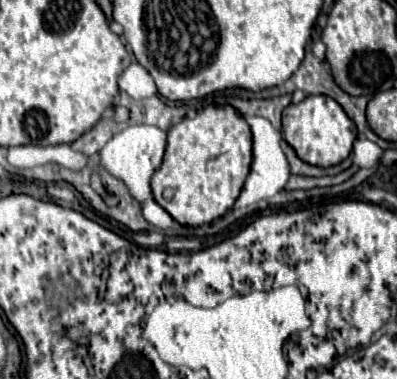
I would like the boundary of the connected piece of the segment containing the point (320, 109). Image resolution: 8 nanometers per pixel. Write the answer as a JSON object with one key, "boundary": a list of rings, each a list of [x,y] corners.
{"boundary":[[[306,96],[300,104],[290,104],[282,114],[284,140],[296,150],[298,158],[314,166],[336,166],[348,158],[358,136],[356,124],[344,114],[342,106],[330,96]]]}

